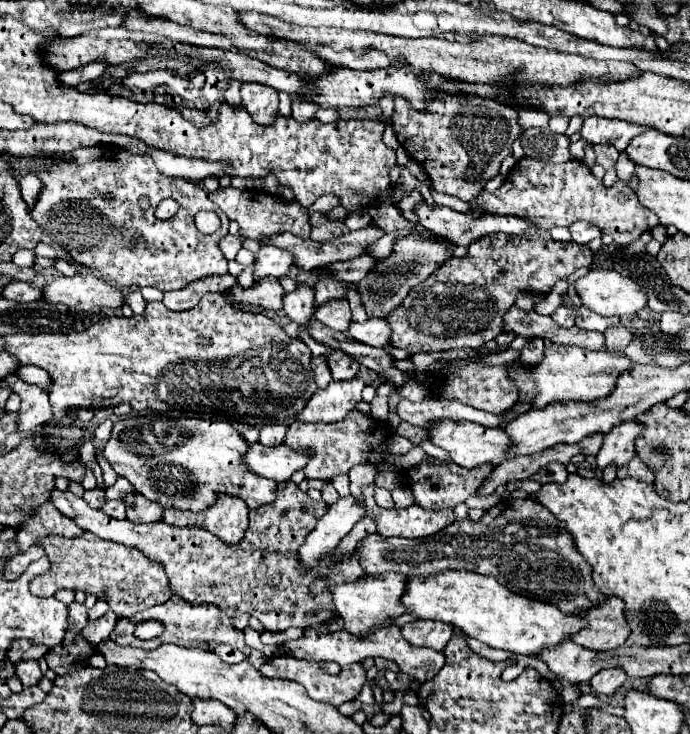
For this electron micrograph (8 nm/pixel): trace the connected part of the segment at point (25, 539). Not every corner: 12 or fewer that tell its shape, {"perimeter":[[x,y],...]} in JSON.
{"perimeter":[[51,502],[17,530],[19,552],[47,536],[83,530]]}

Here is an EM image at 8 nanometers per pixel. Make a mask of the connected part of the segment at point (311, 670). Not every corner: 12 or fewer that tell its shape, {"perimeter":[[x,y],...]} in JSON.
{"perimeter":[[275,656],[259,672],[299,682],[313,700],[339,706],[359,696],[363,662],[329,676],[314,662]]}

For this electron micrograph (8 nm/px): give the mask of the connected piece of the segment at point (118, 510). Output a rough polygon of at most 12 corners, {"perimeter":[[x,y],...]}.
{"perimeter":[[105,500],[105,514],[125,520],[123,500]]}

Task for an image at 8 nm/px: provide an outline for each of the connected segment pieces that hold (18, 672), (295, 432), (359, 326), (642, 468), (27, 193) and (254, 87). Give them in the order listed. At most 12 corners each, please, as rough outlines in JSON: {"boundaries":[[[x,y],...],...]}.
{"boundaries":[[[25,660],[15,666],[15,676],[25,688],[39,684],[43,672],[37,660]],[[387,422],[289,424],[285,444],[311,452],[307,478],[331,482],[389,442]],[[385,320],[351,322],[357,342],[387,348],[391,330]],[[633,456],[625,468],[617,476],[653,482],[653,472]],[[33,174],[19,178],[23,200],[33,206],[41,180]],[[265,84],[241,86],[243,108],[259,124],[277,114],[277,90]]]}

